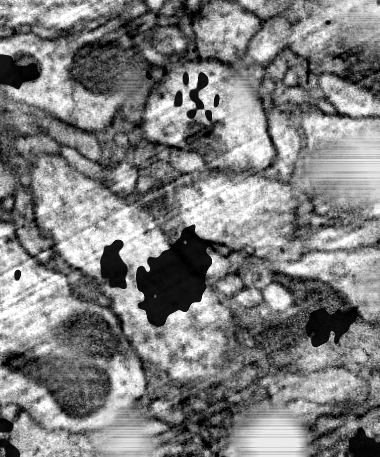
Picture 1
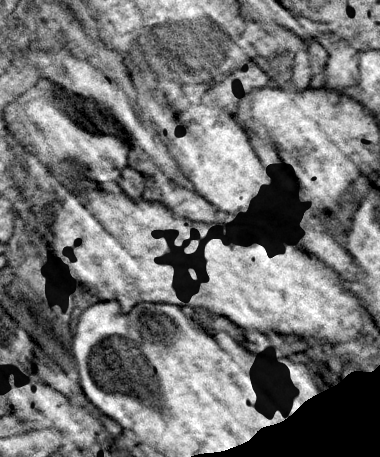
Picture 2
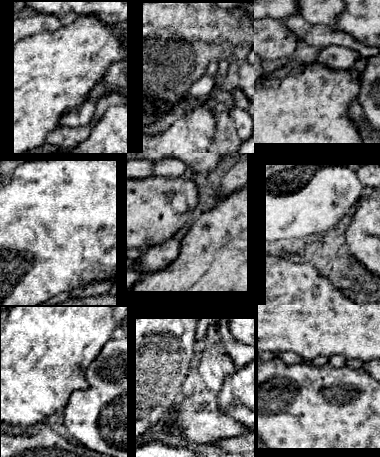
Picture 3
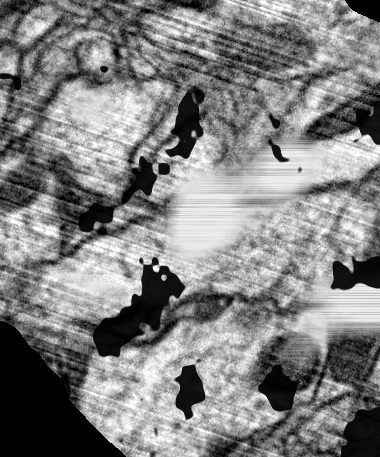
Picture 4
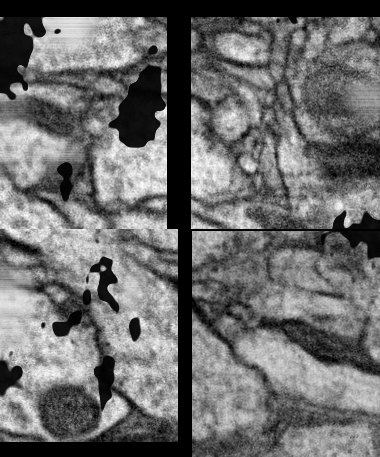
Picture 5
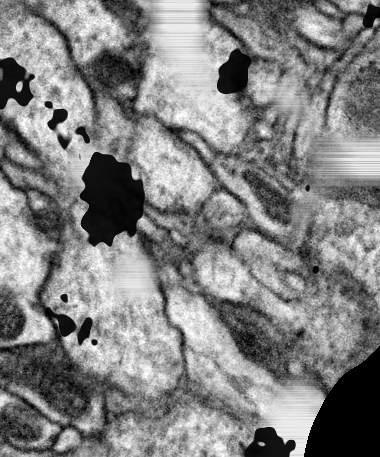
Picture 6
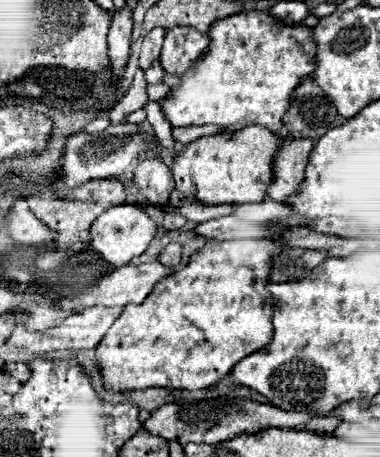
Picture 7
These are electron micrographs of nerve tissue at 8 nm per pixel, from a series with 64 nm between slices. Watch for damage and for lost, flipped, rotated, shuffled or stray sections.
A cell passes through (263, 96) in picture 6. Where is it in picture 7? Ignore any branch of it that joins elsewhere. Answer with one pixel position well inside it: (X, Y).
(182, 45)

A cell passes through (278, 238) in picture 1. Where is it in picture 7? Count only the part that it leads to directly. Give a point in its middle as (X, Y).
(235, 167)

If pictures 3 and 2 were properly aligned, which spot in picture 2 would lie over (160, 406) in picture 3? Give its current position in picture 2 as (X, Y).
(157, 74)

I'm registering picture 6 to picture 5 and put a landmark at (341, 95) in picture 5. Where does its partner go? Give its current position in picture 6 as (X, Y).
(379, 108)

